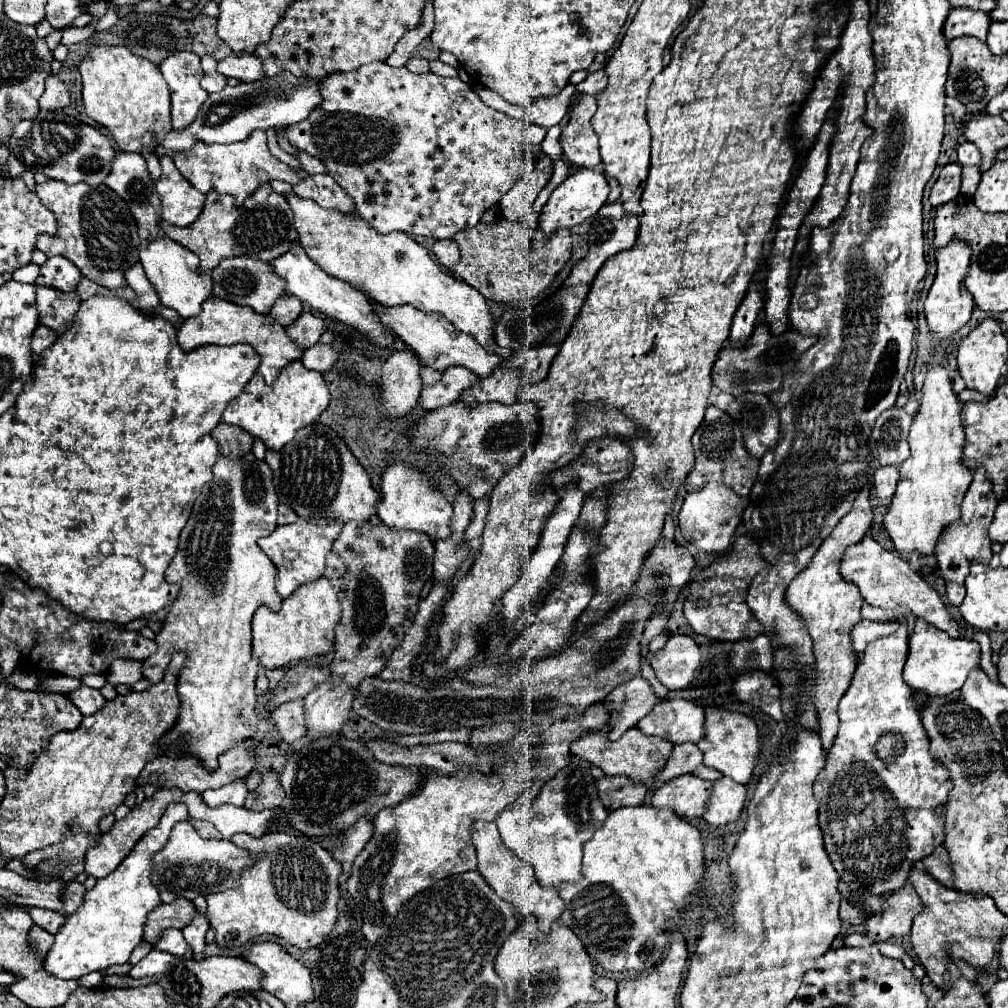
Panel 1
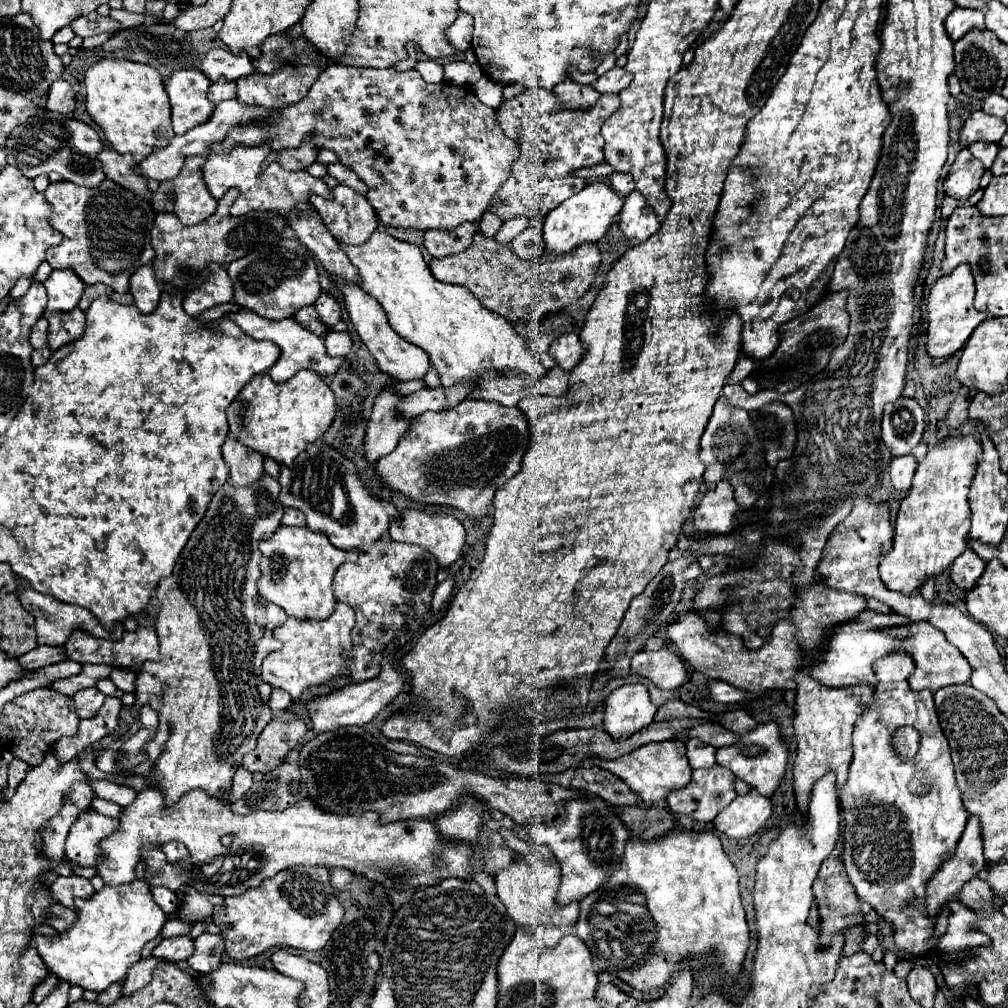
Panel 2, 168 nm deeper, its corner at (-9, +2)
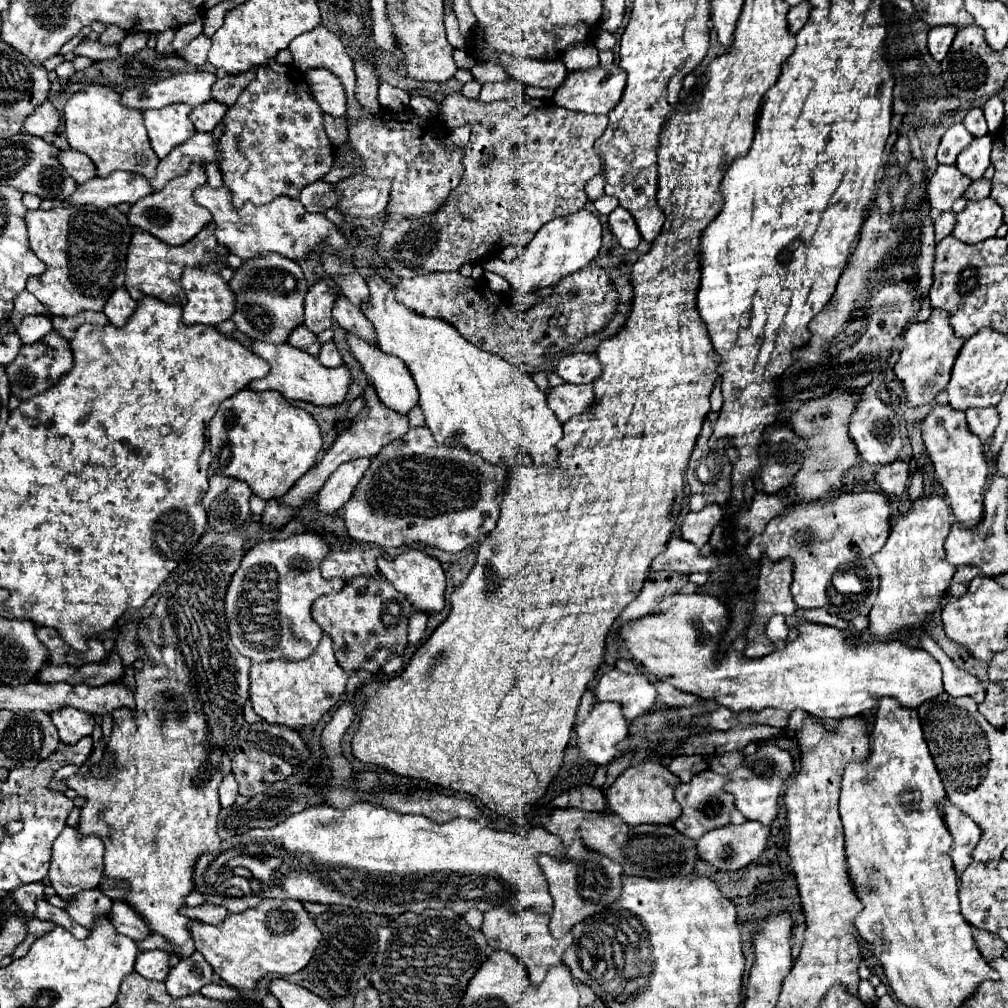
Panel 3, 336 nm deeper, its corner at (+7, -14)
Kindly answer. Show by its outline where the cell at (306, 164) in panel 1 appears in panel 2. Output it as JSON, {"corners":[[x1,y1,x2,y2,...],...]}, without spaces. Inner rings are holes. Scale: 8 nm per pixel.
{"corners":[[334,162,334,164,328,164,326,168,328,168,328,174,330,174,332,178,336,178,340,184,346,184,346,186,354,188,354,190,360,192,360,194,366,194,366,184,360,182,360,178,358,178,354,172,350,172,350,168,346,168,344,164]]}

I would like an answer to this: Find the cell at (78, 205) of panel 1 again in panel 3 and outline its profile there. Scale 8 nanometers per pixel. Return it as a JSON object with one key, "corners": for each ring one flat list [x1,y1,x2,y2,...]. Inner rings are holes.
{"corners":[[58,206,52,210,28,210,28,240,30,250,46,264,46,272,38,278,30,278,26,290,48,306,52,316,72,316,84,310,102,312,108,296,124,284,126,250,132,238,128,218,116,208,92,208,92,206]]}

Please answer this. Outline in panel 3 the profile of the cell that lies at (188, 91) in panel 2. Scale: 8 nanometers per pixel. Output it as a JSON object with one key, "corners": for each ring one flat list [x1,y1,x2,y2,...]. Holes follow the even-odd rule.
{"corners":[[170,104,160,110,144,112,144,126,158,158,166,158,172,148,196,134,194,124,188,118,190,110,188,104]]}

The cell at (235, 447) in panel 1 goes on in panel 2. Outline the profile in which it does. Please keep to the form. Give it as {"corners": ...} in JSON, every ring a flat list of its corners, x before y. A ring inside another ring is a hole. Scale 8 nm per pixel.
{"corners":[[232,436,224,442,222,454,230,468,230,482,234,486,248,486,264,472,260,452,250,452,250,448,244,448,244,444]]}

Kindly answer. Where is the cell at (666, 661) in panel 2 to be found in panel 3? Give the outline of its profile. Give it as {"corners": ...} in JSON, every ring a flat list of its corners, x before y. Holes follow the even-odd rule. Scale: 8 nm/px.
{"corners":[[620,670,606,672,594,688,598,702,618,702,628,720,638,718,656,702,656,684,644,674,624,674]]}

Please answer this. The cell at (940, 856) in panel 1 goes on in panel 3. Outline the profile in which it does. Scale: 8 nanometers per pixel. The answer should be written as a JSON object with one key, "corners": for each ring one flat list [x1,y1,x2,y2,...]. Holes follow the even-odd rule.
{"corners":[[974,928,972,932,974,932,974,938,976,938,976,946,978,946,978,950,980,950,980,954,984,956,986,962,992,962,992,960,1004,956,1006,944,1000,940,1000,936,990,934,990,932,982,932,978,928]]}

